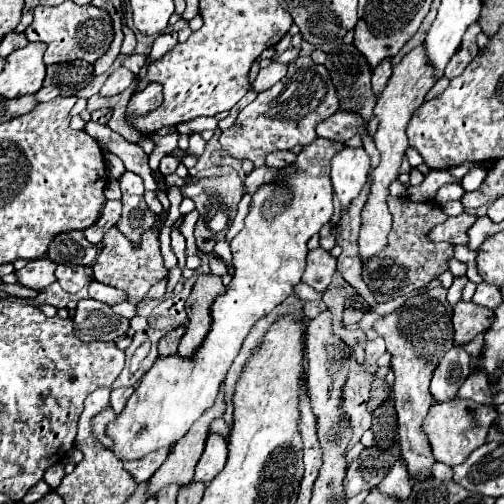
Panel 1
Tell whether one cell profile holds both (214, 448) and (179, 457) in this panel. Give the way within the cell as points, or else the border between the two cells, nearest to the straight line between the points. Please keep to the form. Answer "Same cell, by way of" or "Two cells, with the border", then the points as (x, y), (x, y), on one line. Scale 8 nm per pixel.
Two cells, with the border (193, 482), (195, 467), (201, 460), (207, 437), (211, 432)

